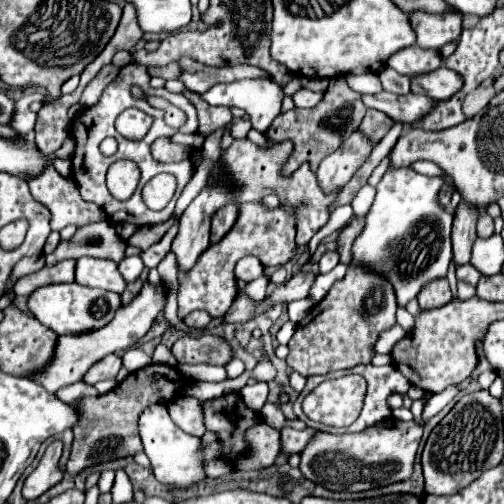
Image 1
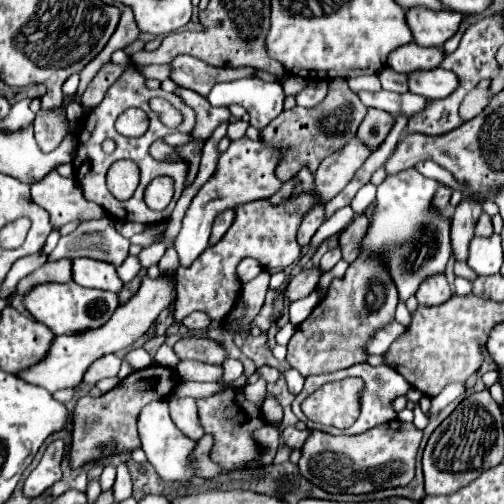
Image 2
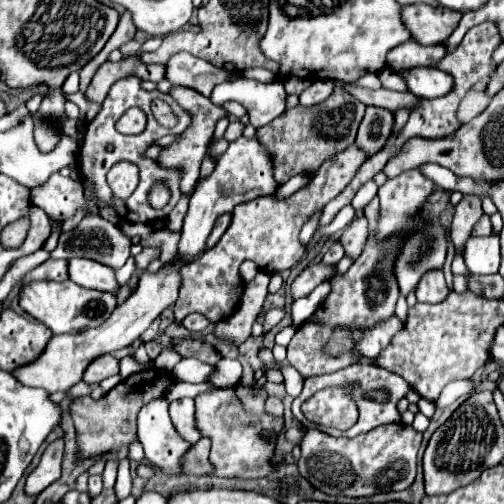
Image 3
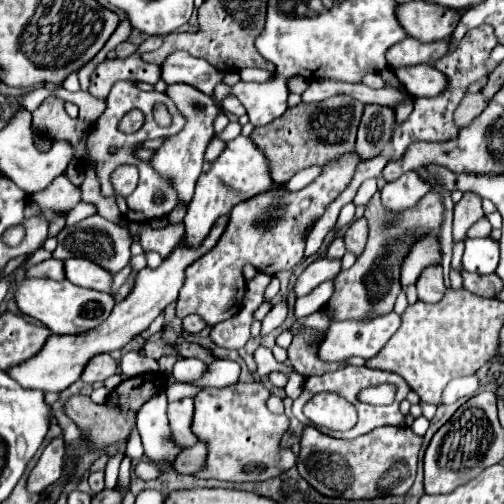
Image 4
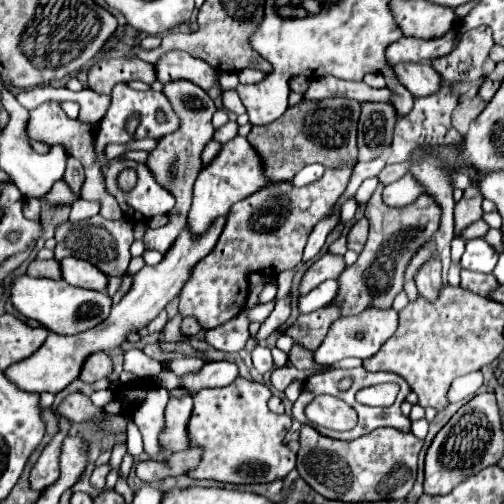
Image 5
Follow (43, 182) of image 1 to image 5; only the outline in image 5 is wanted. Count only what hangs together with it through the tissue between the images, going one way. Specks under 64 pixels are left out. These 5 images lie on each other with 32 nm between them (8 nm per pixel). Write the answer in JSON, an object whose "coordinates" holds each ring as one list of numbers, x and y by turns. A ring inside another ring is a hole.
{"coordinates":[[60,180,60,182,56,182,56,184,54,184,52,192,50,192,44,200,52,202,52,204,74,204,74,202,76,202,76,198,74,198,74,196,70,196,70,194,72,194,72,192,68,192,68,188,64,188,64,182]]}

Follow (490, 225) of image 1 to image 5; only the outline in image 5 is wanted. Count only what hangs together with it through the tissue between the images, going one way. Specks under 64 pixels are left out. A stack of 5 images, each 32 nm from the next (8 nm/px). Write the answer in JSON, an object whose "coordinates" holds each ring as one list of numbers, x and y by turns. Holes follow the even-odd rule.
{"coordinates":[[478,220,478,222,470,224,468,228,464,228,464,230,462,230,462,234,460,234,460,238,464,238,464,240,472,240,472,238,482,238,482,236,484,236,486,232,488,232,488,224,486,224,484,220]]}

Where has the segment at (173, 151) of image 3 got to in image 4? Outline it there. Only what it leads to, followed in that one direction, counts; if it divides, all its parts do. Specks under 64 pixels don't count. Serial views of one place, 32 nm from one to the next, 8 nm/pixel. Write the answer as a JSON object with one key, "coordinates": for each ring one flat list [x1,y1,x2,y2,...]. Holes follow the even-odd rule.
{"coordinates":[[168,84,166,94,172,98,172,102,178,108,178,112,184,116,186,124,184,124,184,128,178,134,166,138,166,142,154,152,150,164,164,180,172,182,174,190,178,192,178,204,188,208,188,204,192,200,194,184,196,184,196,180,198,180,198,176,202,172,204,150,206,150,208,142,214,138,212,122,214,122,216,114,220,112,220,108,214,104,214,100,210,96,206,96,198,88,192,88,190,84]]}

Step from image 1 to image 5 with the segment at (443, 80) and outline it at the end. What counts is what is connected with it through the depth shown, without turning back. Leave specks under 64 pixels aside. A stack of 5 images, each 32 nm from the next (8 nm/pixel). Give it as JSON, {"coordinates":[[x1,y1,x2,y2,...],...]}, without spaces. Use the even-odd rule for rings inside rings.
{"coordinates":[[404,62,394,66,396,78,412,92,412,96,428,96,440,88,440,76,430,64]]}

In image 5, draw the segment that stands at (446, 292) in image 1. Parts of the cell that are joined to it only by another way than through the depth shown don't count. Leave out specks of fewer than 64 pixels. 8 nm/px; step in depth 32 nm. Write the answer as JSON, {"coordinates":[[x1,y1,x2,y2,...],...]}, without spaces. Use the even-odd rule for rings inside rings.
{"coordinates":[[434,254,430,260,426,260,420,270,416,272,414,280,416,280,416,286,418,286,418,292,422,296,428,296,428,300,434,300,436,298,436,292,442,284,442,278,440,278,440,258,438,254]]}

